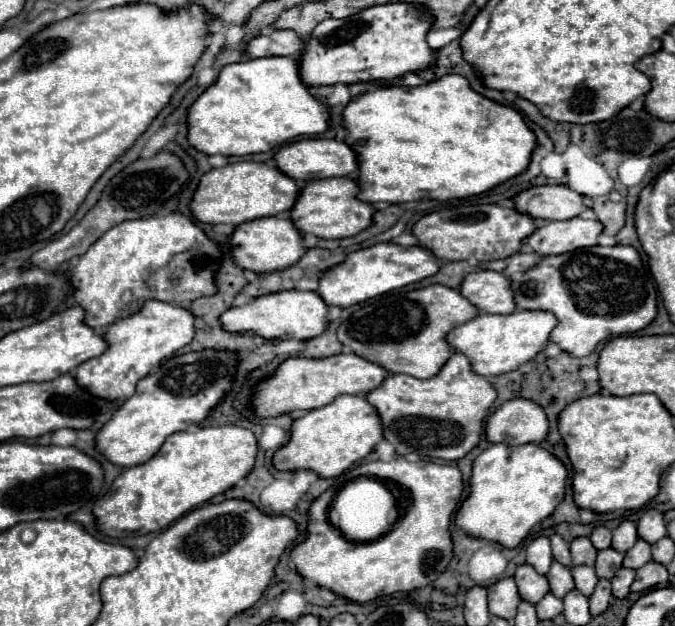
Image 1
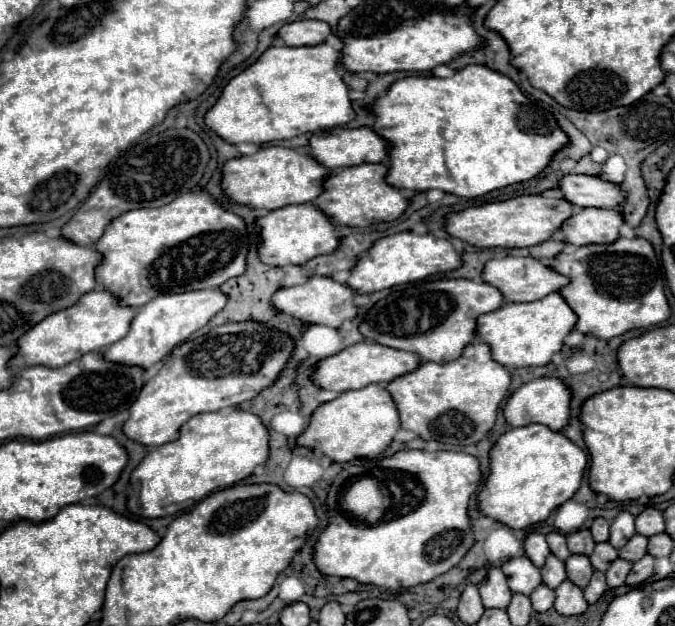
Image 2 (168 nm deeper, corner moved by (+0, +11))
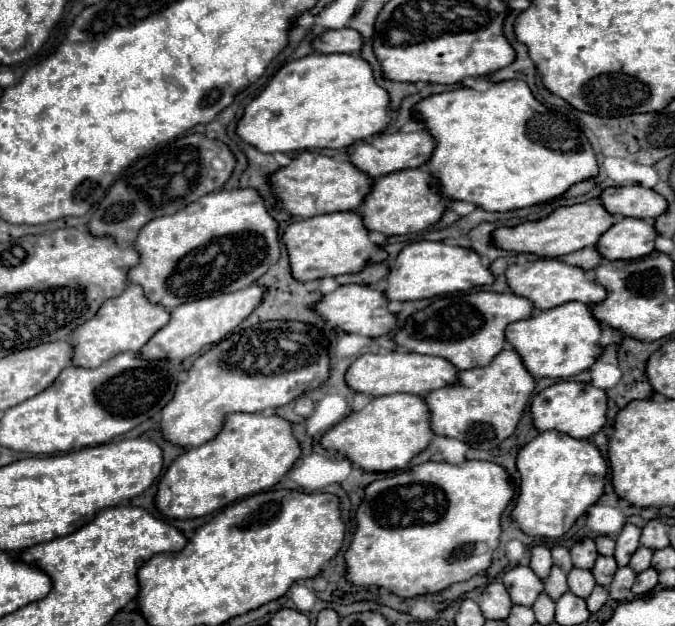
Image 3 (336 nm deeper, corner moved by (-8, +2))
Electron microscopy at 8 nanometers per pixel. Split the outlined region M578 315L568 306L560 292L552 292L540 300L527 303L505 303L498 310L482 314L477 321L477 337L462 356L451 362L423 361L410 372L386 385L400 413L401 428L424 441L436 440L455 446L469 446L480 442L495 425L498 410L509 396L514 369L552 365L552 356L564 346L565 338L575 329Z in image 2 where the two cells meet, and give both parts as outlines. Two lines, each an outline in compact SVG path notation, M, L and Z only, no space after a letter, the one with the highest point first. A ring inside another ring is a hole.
M560 292L527 303L505 303L498 310L482 314L477 321L477 337L491 348L492 358L510 371L524 367L552 365L552 356L564 346L565 338L575 329L578 315Z
M473 340L462 356L451 362L423 361L410 372L386 385L400 413L401 428L424 441L436 440L455 446L480 442L495 425L498 410L509 396L512 373L492 358L491 348Z

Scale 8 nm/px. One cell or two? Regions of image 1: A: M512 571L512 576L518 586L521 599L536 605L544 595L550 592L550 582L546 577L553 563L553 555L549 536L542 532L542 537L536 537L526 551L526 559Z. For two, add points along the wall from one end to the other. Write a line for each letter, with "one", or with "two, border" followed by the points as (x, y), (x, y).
A: two, border (522, 562), (531, 564), (545, 576)

